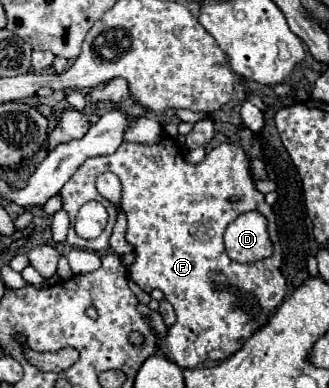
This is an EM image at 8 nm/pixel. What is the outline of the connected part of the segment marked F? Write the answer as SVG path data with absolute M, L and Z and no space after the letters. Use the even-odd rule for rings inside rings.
M162 135L156 145L122 143L122 147L104 157L88 157L60 191L62 209L70 221L76 219L80 205L100 201L108 211L108 225L96 239L82 239L74 227L68 231L72 247L104 251L118 217L118 207L96 191L96 177L112 171L120 177L120 209L128 221L128 243L134 247L136 261L128 277L146 293L160 289L176 311L176 323L164 337L156 335L156 347L180 369L192 369L208 361L222 361L236 353L244 341L268 323L272 309L280 305L286 293L282 275L282 245L276 227L276 215L256 189L258 179L266 179L262 159L250 159L238 145L222 143L206 153L204 161L192 165L184 159L178 145ZM246 211L266 211L274 253L258 263L242 265L228 257L222 233L230 221Z

